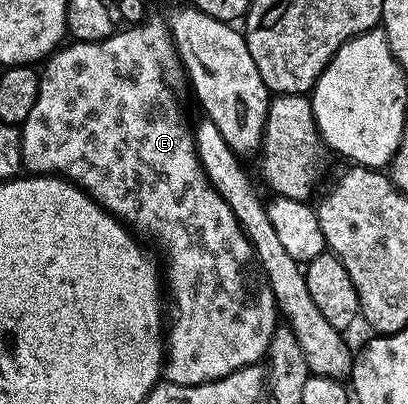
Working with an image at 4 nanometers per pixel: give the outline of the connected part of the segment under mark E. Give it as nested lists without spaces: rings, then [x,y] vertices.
[[[158,18],[131,25],[129,28],[119,29],[111,38],[103,42],[75,42],[63,45],[45,59],[44,67],[40,74],[40,96],[36,96],[36,104],[28,120],[21,124],[22,132],[22,164],[30,174],[52,174],[61,176],[74,182],[89,194],[99,206],[113,214],[119,222],[125,224],[135,235],[143,239],[155,238],[162,245],[166,253],[166,266],[164,262],[164,286],[168,291],[168,333],[164,338],[164,378],[167,382],[176,384],[200,384],[208,380],[220,380],[220,376],[228,376],[228,372],[236,372],[236,368],[244,368],[261,363],[266,356],[266,349],[270,346],[270,338],[280,322],[278,305],[274,302],[272,288],[266,281],[255,257],[254,245],[247,240],[232,208],[216,192],[216,188],[208,180],[204,168],[198,159],[198,145],[194,142],[194,131],[191,123],[186,123],[170,86],[166,83],[166,70],[176,66],[174,41],[170,35],[169,25]]]

